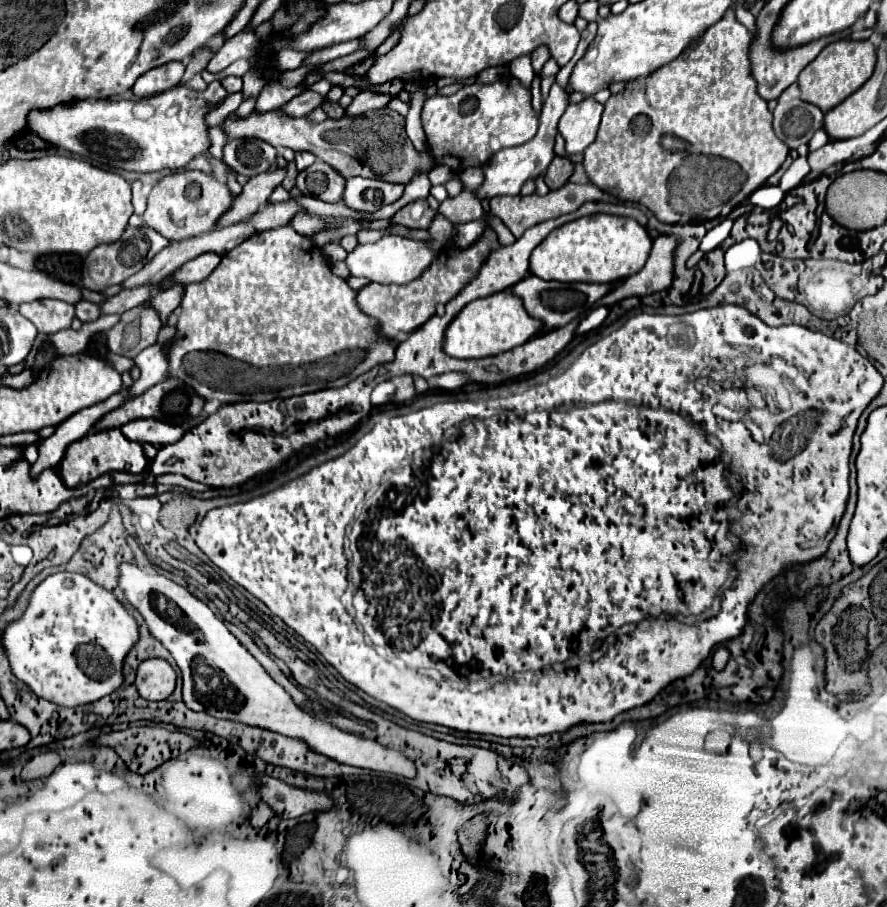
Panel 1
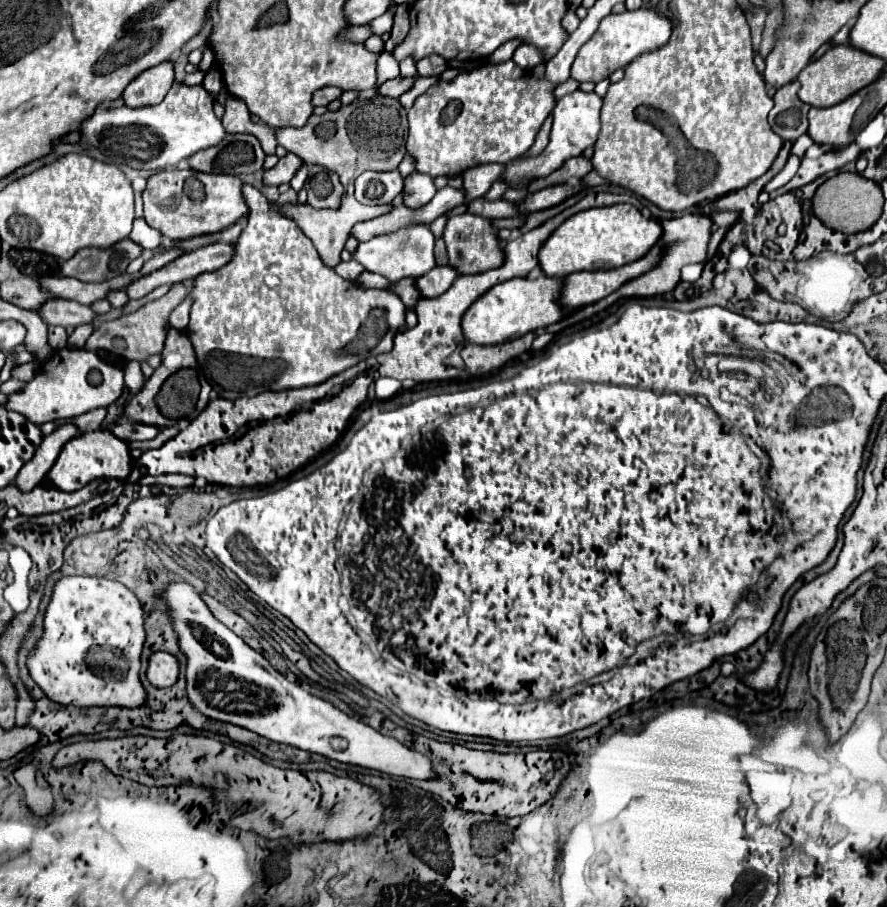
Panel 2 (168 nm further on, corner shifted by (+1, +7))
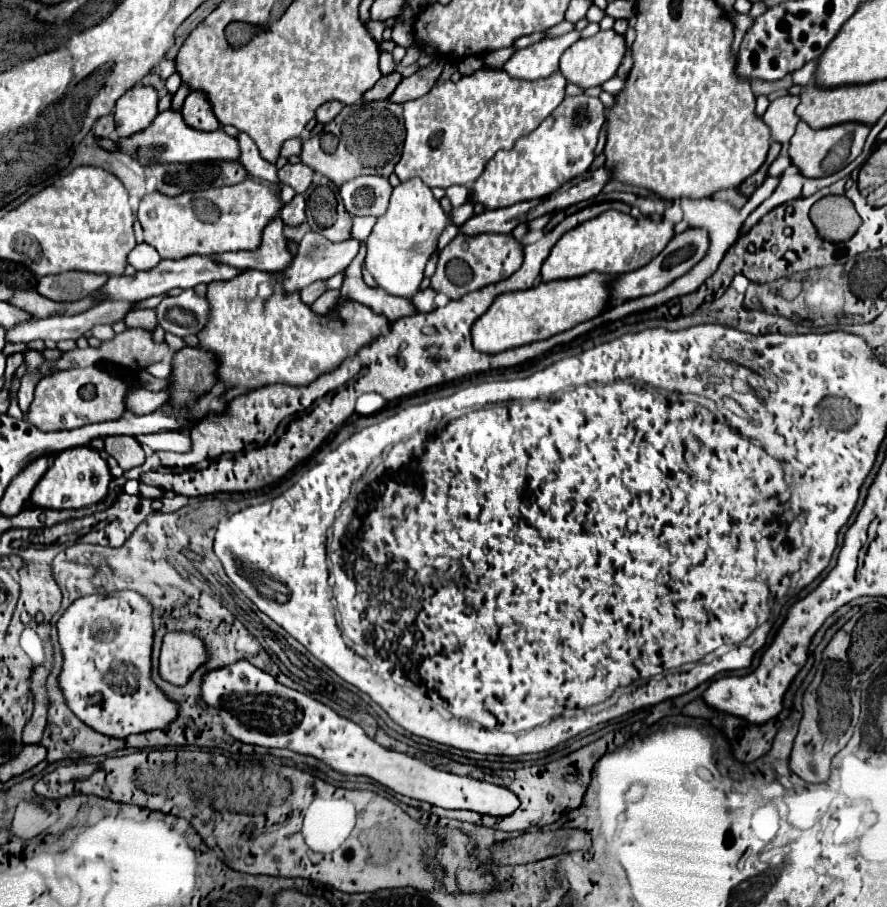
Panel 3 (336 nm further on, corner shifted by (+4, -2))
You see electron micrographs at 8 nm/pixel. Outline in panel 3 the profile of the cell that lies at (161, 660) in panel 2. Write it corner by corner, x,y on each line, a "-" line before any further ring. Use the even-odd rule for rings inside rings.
169,632
163,638
163,648
159,656
159,674
163,680
185,686
191,674
209,662
211,654
205,648
203,640
193,632

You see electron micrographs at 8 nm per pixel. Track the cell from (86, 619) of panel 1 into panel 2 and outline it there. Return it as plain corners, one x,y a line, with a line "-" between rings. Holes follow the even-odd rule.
66,575
54,585
42,637
30,649
26,667
38,687
56,703
138,707
146,697
138,677
142,645
142,605
130,589
110,579

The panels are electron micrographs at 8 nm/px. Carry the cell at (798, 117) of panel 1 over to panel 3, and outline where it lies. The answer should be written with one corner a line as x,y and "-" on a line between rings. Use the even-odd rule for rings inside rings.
781,96
769,104
767,112
763,114
763,122
769,126
773,142
787,144
795,134
795,128
799,124
795,108
799,106
799,102
799,96

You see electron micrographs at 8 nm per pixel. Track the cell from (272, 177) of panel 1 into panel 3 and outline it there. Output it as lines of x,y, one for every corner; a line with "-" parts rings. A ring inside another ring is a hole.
285,164
279,170
279,178
281,182
289,184
297,194
305,194
305,190
311,186
315,178
315,172
305,164

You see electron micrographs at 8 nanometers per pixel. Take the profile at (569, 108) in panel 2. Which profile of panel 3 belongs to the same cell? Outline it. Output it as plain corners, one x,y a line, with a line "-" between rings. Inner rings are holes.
587,94
565,96
563,102
539,124
539,128
525,138
519,138
511,150
501,150
487,162
483,174
469,188
471,202
483,204
485,210
499,210
517,202
547,198
559,190
563,182
587,172
595,158
593,150
603,122
605,108
599,98
-
579,110
585,110
583,116

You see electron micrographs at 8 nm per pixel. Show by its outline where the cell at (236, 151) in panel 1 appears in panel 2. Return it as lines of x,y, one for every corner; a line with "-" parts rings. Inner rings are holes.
250,133
226,135
218,145
190,157
192,169
204,173
240,175
244,169
262,171
266,153
260,141

